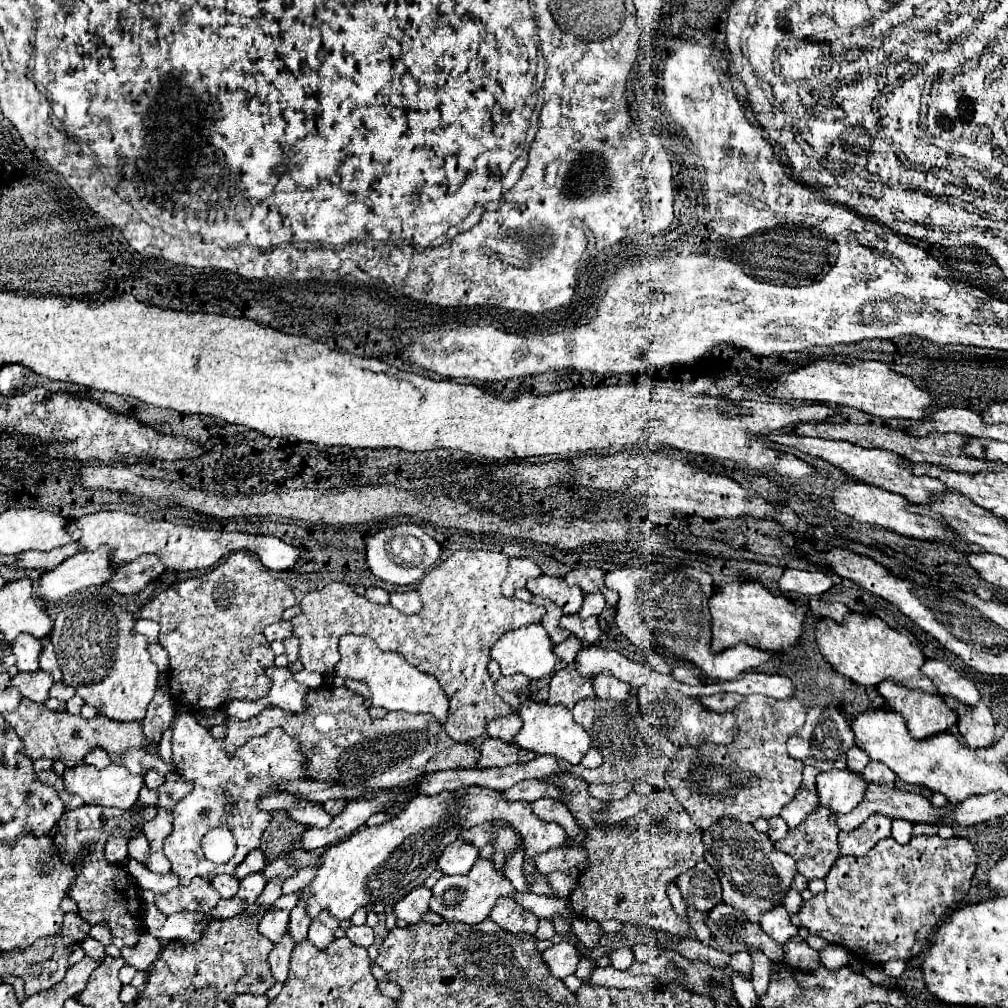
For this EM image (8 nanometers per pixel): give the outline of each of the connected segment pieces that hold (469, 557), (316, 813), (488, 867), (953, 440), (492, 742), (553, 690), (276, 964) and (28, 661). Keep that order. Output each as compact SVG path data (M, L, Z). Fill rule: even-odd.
M458 550L444 562L436 564L420 582L418 594L422 598L422 610L406 616L392 608L390 604L372 604L364 596L358 596L352 586L348 584L328 584L322 588L322 592L308 592L304 600L300 602L302 612L292 620L292 634L300 638L300 660L306 670L320 672L324 676L332 674L334 664L340 660L338 654L338 640L344 634L358 634L372 638L378 648L400 652L408 662L412 662L416 668L420 668L426 674L432 674L438 684L444 688L448 700L450 700L450 714L444 724L444 730L450 738L456 738L458 742L470 742L480 738L486 732L486 726L490 720L498 716L508 716L512 712L512 706L508 706L496 692L494 692L494 680L490 678L486 666L490 662L490 648L492 644L506 634L508 630L516 630L522 626L528 626L532 622L540 622L546 608L536 606L532 602L520 602L518 598L506 598L502 594L502 582L508 572L508 556L502 552L484 552L484 550Z
M300 802L292 808L286 810L288 816L292 820L296 820L298 824L304 824L304 826L316 826L316 828L324 828L332 822L332 816L324 812L324 808L318 804L318 802Z
M478 858L472 870L466 876L448 876L444 874L434 886L432 886L432 896L434 900L430 902L430 910L444 920L456 920L456 922L466 922L466 924L478 924L484 918L490 916L490 910L494 908L496 900L500 896L508 896L512 884L494 868L492 860Z
M808 422L808 424L798 424L794 426L794 434L798 436L818 436L818 438L826 438L826 440L844 440L844 442L852 442L856 446L862 448L882 448L882 450L890 450L894 454L900 454L902 458L910 460L910 462L930 462L930 464L940 464L940 466L948 466L954 470L966 470L966 472L980 472L980 470L988 470L988 468L1006 468L1004 464L994 464L994 462L984 462L984 460L976 460L976 458L968 458L964 454L964 442L968 442L968 438L958 436L958 434L942 434L942 432L930 432L924 438L916 438L910 436L902 430L894 430L888 426L872 426L872 424L832 424L832 422Z
M484 738L484 742L480 744L480 760L478 766L480 768L488 768L488 766L508 766L512 762L528 762L532 760L536 754L532 750L520 748L516 744L506 744L498 738Z
M568 664L566 668L554 672L550 680L550 696L548 704L564 704L566 708L574 708L574 704L580 698L588 698L592 694L592 682L584 678L578 670L576 664Z
M286 932L282 936L282 940L276 942L272 952L268 954L268 964L270 964L272 976L278 982L286 982L286 978L288 978L288 962L290 962L292 948L294 948L294 938L290 936L290 932Z
M20 634L16 642L12 642L12 650L16 656L18 670L34 672L38 670L38 654L42 650L42 642L38 638L32 638L30 634Z

